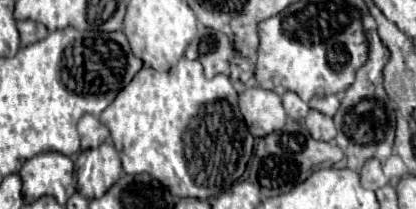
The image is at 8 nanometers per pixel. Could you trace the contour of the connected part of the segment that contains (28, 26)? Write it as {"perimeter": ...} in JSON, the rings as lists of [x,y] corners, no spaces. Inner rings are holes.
{"perimeter":[[[19,21],[17,29],[21,35],[21,45],[33,45],[33,43],[45,39],[49,33],[47,27],[37,23],[37,21]]]}

